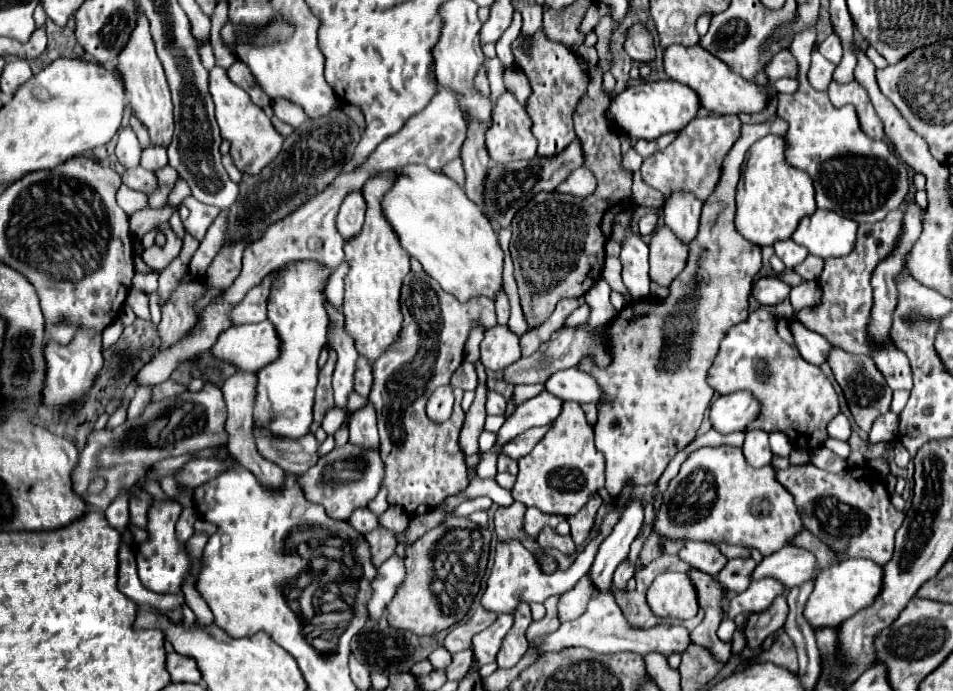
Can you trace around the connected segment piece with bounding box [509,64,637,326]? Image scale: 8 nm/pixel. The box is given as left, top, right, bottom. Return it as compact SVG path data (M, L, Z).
M599 64L589 68L589 88L573 116L575 120L575 132L579 142L583 144L583 156L585 156L585 166L595 174L597 178L597 188L591 196L587 198L577 198L571 194L537 194L533 200L527 202L525 208L521 208L513 222L511 222L511 244L509 244L509 252L515 264L515 280L519 286L519 298L521 298L521 306L525 312L525 318L531 326L539 326L541 322L545 322L555 304L561 298L577 298L577 296L585 296L589 292L589 288L599 280L601 270L605 266L605 244L613 234L613 222L615 216L619 212L635 212L635 204L631 198L631 182L633 182L633 174L629 170L623 170L621 166L621 148L619 148L619 138L615 136L613 126L609 124L609 120L605 118L605 110L611 102L611 94L603 90L603 70L599 70Z

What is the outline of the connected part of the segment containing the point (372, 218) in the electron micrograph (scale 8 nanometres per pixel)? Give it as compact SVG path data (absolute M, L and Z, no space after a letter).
M383 172L371 178L367 186L363 186L363 196L367 202L367 216L361 232L345 242L345 262L349 264L349 274L345 276L345 330L353 336L355 348L369 362L375 362L381 352L391 346L401 330L401 310L399 310L399 290L403 284L403 276L409 272L409 254L399 246L399 238L395 238L395 230L383 218L381 198L393 186L399 172Z

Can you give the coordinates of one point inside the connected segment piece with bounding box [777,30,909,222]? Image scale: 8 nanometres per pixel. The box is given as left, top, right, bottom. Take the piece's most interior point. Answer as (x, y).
(862, 179)

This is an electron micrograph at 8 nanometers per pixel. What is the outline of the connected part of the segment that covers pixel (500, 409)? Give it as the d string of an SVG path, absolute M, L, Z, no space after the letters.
M489 392L487 394L487 414L505 414L507 400L501 394Z

